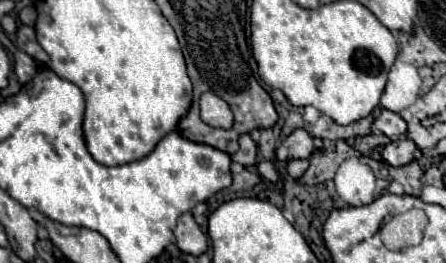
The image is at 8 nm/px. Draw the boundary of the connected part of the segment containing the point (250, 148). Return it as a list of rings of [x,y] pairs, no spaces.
[[[240,135],[238,143],[240,143],[240,149],[232,155],[232,161],[244,167],[252,167],[256,163],[256,145],[252,143],[250,135]]]

